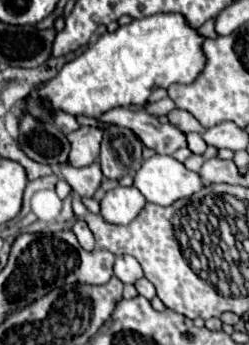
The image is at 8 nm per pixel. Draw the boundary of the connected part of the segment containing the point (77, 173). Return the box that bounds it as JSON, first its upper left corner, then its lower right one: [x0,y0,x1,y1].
[59,163,103,199]

